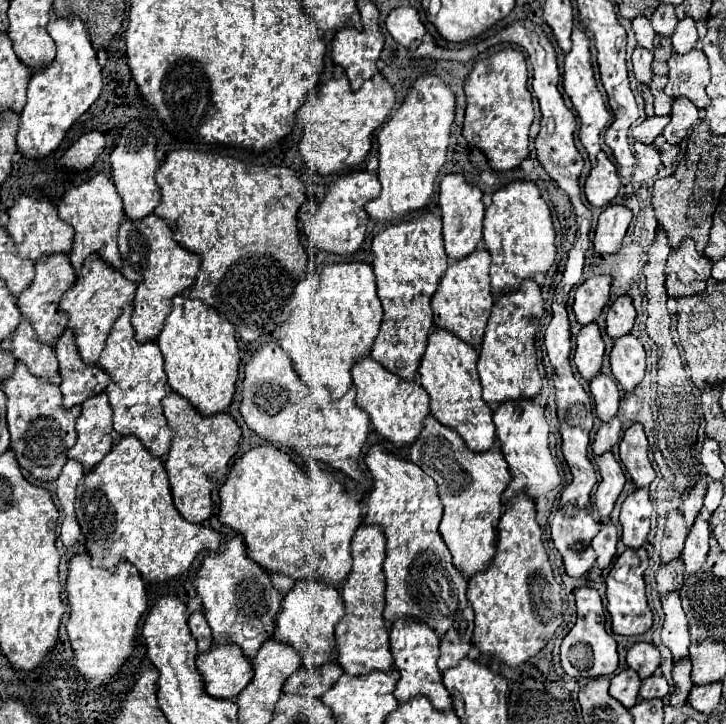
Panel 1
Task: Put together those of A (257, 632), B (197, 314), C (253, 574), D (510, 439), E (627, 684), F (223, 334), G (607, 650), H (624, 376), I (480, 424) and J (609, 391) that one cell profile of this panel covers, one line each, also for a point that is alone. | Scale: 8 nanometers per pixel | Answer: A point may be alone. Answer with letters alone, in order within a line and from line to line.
A C
B F
D
E
G
H
I
J

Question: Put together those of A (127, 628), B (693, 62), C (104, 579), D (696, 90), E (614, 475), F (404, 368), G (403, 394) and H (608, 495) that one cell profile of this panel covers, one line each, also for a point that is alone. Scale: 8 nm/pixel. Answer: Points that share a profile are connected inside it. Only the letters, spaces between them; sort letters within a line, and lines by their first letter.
A C
B D
E H
F
G

